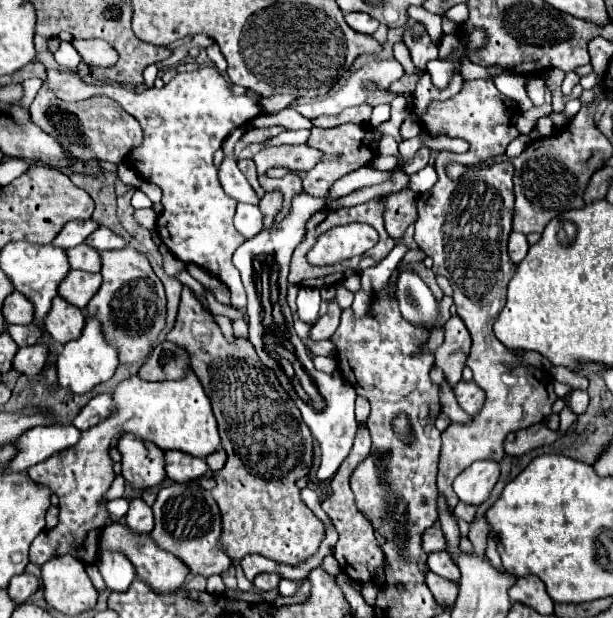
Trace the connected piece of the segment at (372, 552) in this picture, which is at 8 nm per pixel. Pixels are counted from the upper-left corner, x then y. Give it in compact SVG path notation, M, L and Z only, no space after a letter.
M358 425L358 432L354 439L352 452L350 452L350 456L344 460L344 466L340 466L338 474L336 474L336 476L332 478L332 482L330 482L330 488L332 488L330 498L328 498L326 502L322 502L324 512L330 516L334 528L336 528L338 534L340 534L340 540L338 540L338 544L336 544L334 556L336 556L336 560L340 562L342 570L344 570L352 580L356 580L356 582L360 582L360 584L366 584L366 582L370 582L370 580L376 576L376 566L384 566L384 564L382 564L382 562L384 562L384 554L382 554L382 550L378 548L378 542L376 542L376 538L374 538L374 528L372 528L370 522L362 516L362 512L358 512L358 508L356 508L356 504L354 504L354 500L352 500L352 490L350 490L350 486L348 486L350 472L352 472L352 470L356 468L356 464L362 462L370 452L372 452L370 431L366 425Z

